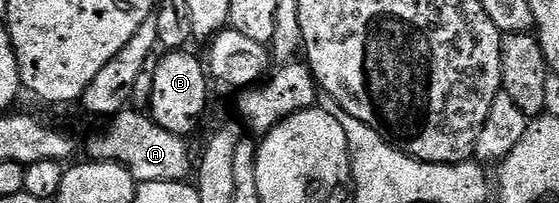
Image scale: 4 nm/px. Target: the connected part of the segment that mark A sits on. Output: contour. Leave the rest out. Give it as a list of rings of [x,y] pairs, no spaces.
[[[124,109],[111,120],[105,132],[95,136],[89,143],[88,158],[94,161],[113,162],[129,169],[132,177],[141,184],[155,181],[188,180],[193,171],[193,158],[180,134],[167,131],[154,123],[144,112]]]

